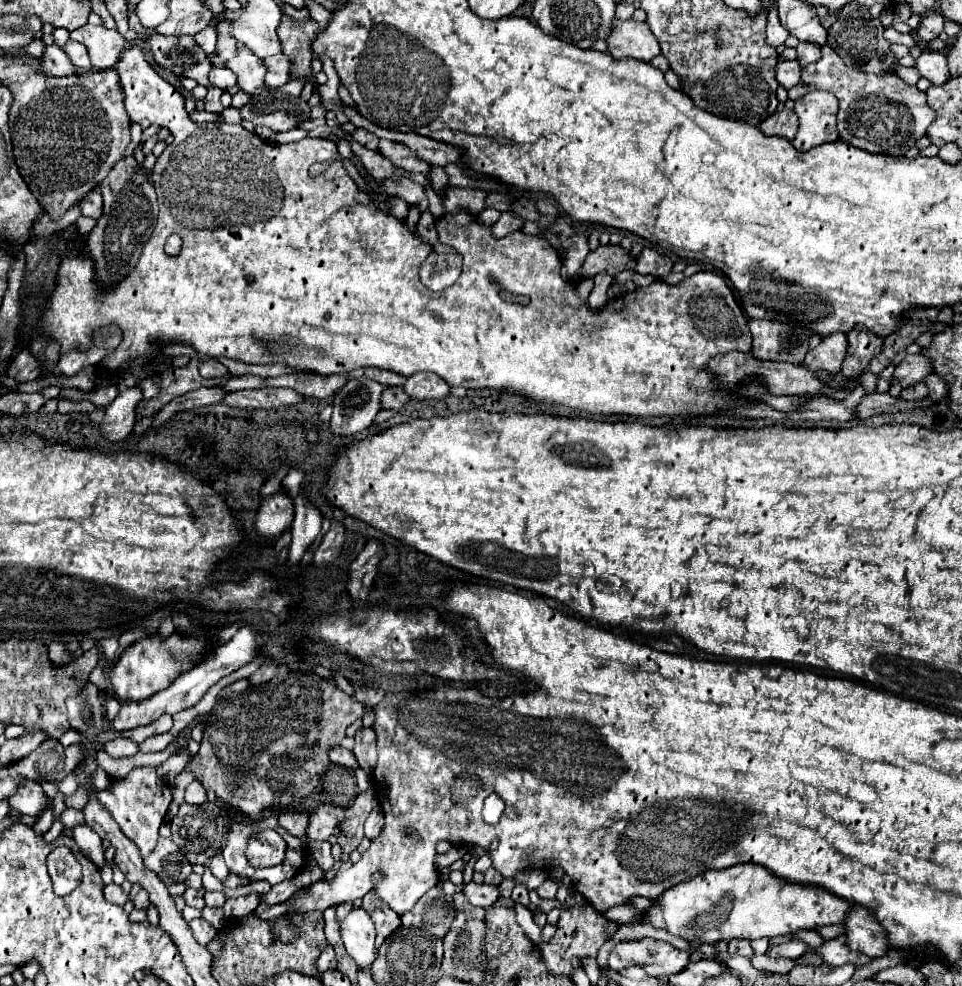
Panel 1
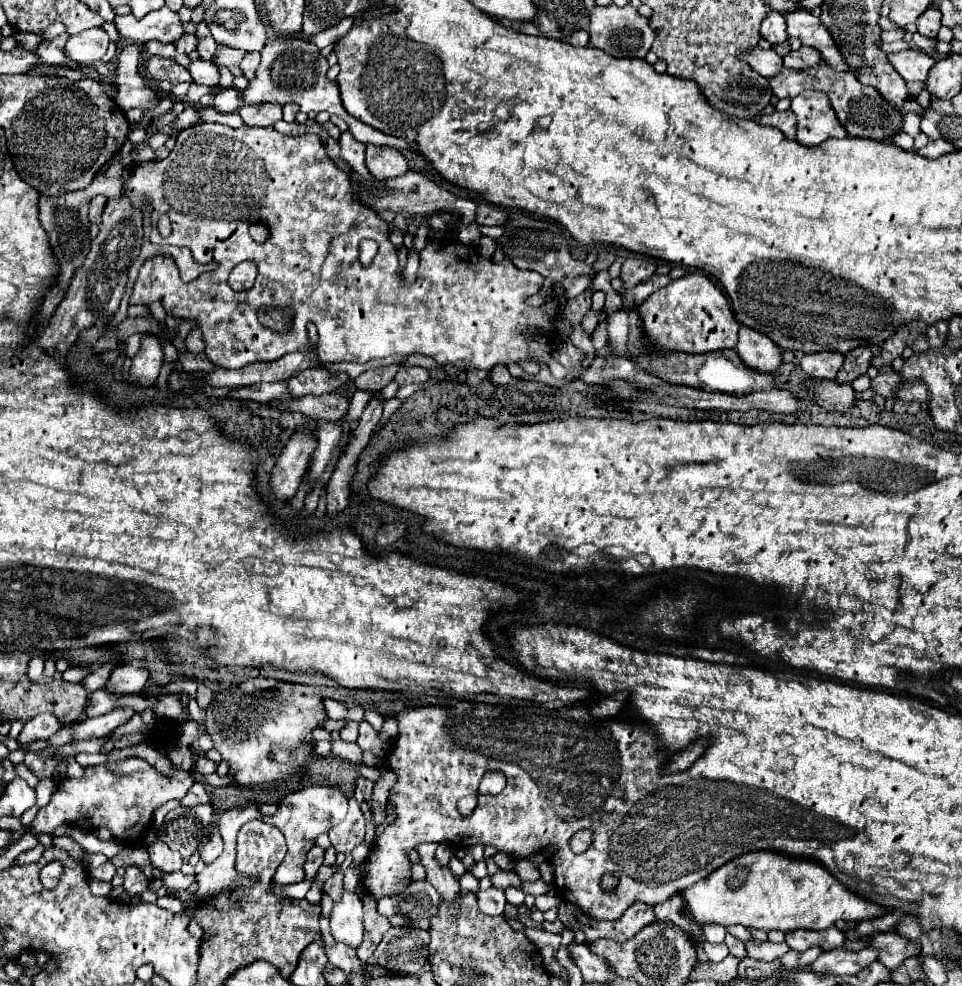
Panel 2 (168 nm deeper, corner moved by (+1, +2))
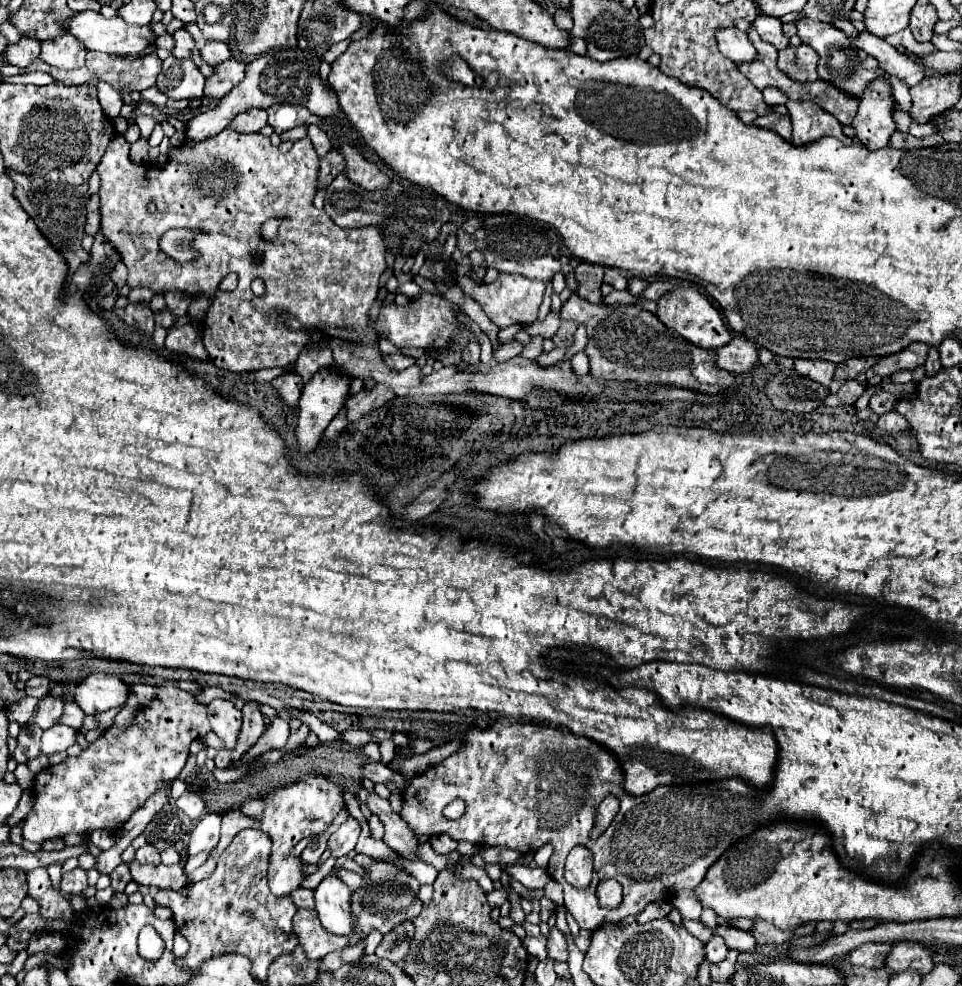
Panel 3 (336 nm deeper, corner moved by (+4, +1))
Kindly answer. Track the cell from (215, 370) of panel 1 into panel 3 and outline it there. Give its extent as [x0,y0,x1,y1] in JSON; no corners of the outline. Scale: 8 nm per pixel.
[165,325,207,361]

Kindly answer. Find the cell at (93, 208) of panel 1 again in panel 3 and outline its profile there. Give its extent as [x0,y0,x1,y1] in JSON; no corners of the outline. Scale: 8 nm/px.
[85,195,101,235]

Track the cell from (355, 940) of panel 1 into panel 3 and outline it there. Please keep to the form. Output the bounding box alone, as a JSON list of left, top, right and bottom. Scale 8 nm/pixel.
[315,875,351,935]

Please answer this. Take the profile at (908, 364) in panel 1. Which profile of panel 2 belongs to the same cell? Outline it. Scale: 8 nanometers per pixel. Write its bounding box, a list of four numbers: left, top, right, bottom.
[870,372,900,398]

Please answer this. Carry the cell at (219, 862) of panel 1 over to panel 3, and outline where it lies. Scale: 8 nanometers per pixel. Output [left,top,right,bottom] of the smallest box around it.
[189,813,221,855]

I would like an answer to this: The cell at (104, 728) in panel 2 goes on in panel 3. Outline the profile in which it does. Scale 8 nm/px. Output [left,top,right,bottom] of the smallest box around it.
[41,725,79,755]

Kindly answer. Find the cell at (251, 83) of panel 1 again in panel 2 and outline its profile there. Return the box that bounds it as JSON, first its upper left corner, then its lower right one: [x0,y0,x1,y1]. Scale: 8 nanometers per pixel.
[214,46,246,76]

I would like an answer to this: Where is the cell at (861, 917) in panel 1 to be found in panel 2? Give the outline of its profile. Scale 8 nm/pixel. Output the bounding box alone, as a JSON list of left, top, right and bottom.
[870,932,920,970]

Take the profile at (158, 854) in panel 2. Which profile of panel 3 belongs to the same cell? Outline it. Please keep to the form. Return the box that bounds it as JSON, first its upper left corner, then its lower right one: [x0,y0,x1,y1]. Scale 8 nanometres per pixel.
[135,843,161,865]

